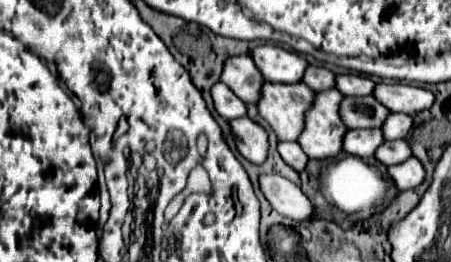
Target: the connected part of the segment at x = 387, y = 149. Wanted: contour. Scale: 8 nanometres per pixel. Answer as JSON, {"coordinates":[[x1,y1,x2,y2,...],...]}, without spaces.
{"coordinates":[[394,140,394,142,384,142,376,154,374,154,382,164,386,166,394,166,400,162,406,162,408,158,412,158,412,148,408,146,406,140]]}

